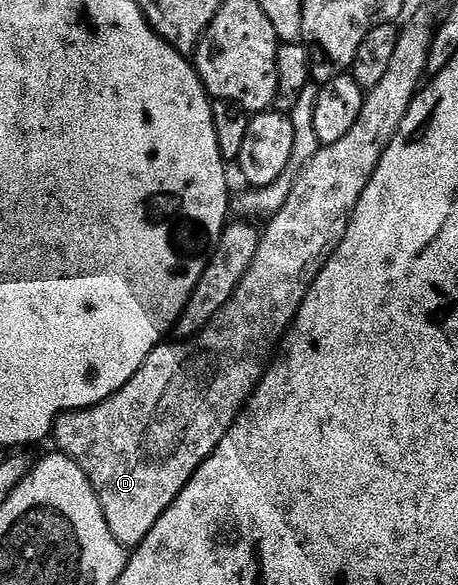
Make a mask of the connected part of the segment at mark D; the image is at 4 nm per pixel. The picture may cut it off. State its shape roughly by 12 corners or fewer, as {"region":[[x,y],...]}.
{"region":[[401,25],[228,306],[55,422],[133,550],[218,449],[427,79]]}

